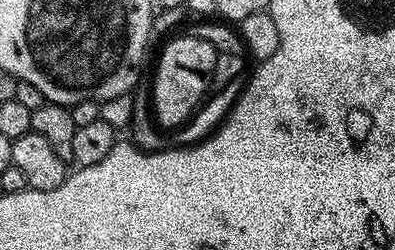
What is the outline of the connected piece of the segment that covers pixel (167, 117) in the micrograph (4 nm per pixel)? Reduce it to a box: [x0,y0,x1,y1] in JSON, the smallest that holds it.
[151,34,216,129]

